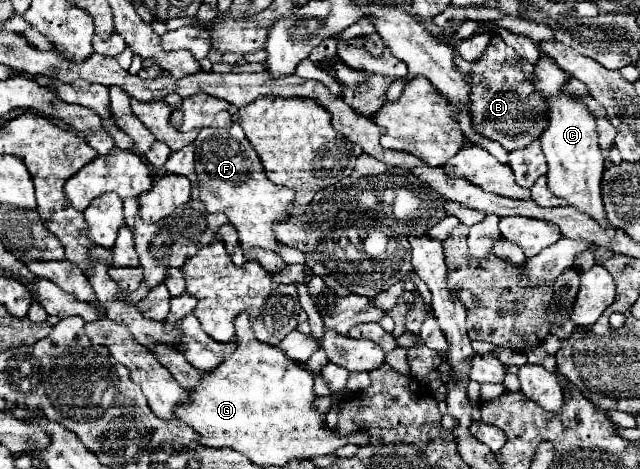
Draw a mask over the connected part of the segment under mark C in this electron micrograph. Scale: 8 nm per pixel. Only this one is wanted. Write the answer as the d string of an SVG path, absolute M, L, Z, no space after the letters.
M540 55L540 63L534 63L532 85L548 105L548 127L540 135L540 145L548 161L546 177L550 191L568 201L578 211L584 211L594 217L602 227L608 227L600 191L604 173L604 153L598 145L596 117L576 95L564 91L564 87L568 85L568 73L560 69L552 57Z

